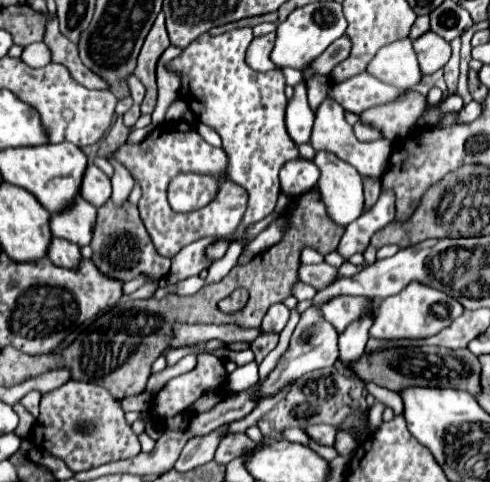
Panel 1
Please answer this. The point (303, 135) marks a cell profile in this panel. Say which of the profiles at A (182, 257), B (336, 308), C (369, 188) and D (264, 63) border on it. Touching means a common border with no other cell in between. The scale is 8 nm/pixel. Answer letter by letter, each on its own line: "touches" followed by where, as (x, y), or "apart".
A: touches (285, 125)
B: apart
C: apart
D: apart

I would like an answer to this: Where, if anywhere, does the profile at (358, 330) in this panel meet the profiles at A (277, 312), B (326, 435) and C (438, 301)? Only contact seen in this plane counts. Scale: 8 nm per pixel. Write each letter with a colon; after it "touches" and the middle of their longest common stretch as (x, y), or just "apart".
A: apart
B: apart
C: touches (371, 325)

